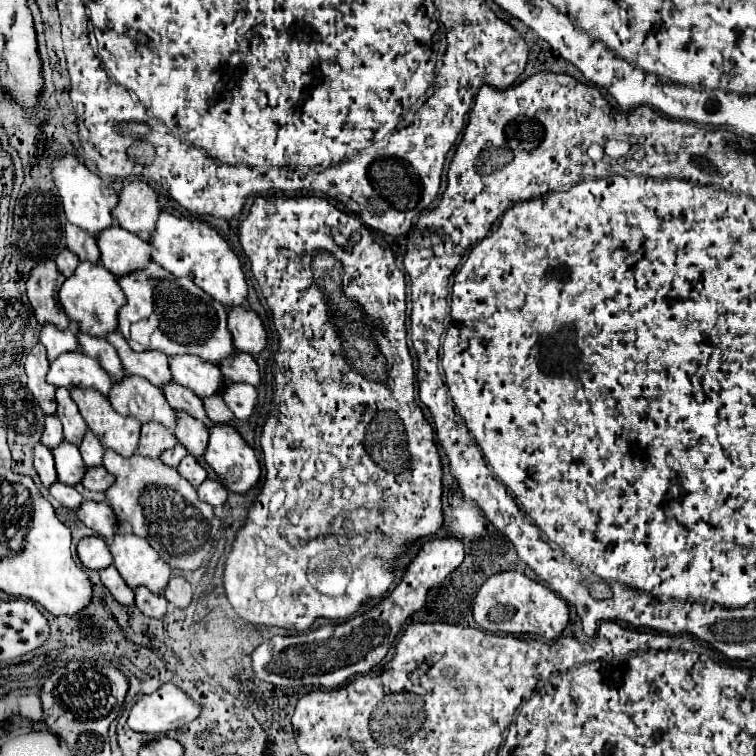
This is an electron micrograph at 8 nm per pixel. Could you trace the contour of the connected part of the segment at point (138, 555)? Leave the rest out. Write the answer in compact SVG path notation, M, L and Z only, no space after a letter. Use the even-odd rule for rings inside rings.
M115 534L111 544L115 568L123 580L131 586L147 586L151 592L161 594L171 578L169 564L147 544L147 540L135 534Z

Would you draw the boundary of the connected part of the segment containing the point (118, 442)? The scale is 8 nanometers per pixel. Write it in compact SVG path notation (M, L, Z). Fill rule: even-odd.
M71 388L71 398L77 402L89 430L99 436L105 448L111 448L121 456L135 454L141 430L139 420L117 414L107 396L91 388Z

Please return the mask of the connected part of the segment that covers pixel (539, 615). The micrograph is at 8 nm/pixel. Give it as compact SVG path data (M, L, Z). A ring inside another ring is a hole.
M499 572L493 574L477 592L473 602L473 618L475 622L493 634L539 634L543 638L557 638L569 622L569 604L563 598L527 578L521 572Z

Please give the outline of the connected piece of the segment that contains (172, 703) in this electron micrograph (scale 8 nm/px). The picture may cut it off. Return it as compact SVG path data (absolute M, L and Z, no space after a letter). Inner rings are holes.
M163 684L155 694L143 696L129 714L127 724L135 732L145 734L165 734L179 730L191 720L199 718L201 704L197 704L189 694L185 694L175 684Z

